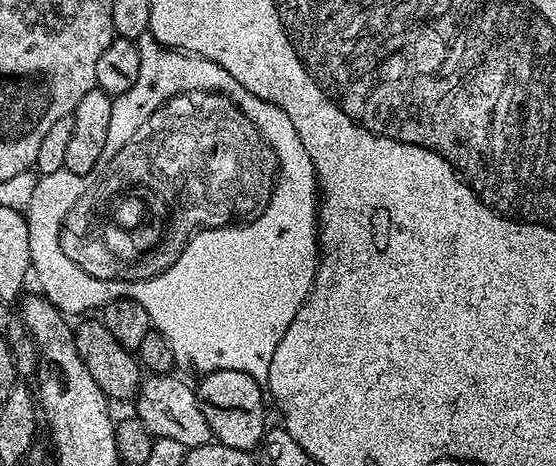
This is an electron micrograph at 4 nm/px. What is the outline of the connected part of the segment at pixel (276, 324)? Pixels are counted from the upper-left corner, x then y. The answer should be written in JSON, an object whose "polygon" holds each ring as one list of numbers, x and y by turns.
{"polygon":[[150,34,142,36,138,41,139,53,141,54,141,71,137,74,137,82,133,82,133,90,129,90,125,94,114,97,111,101,111,113,109,114,109,135,105,137,105,150,101,150,101,158,99,159,100,165,107,165,109,162,113,162,116,157,120,155,128,147,127,137,131,136,135,128,139,124,143,123,143,120,147,119,148,112,151,112,155,105,161,108,166,105,168,100,173,100,177,96,185,96,193,92,222,92,224,96,228,96,237,107,241,110,241,114,245,114,245,118,249,118,249,122,253,122,253,126,261,134,261,138,267,135,267,139,270,141,270,145,275,155,275,162,277,165,277,175,275,177,274,192,269,202,269,211,262,219,253,221,251,225,239,224,238,226,211,226,207,229,206,235,199,236,198,240,195,240,194,244,191,244,191,248,187,249,186,256,183,256,179,260,179,264,167,272,163,277,159,277,159,280,154,280,151,284,146,284,145,281,131,281,126,278,112,278,99,279,93,275,86,274,85,270,81,270,76,263,66,258,61,249,55,248,55,220,59,220,59,217,63,216,63,208,67,208,67,204,71,204,71,200,59,200,59,196,55,196,55,200,47,200,47,204,43,204,43,192,47,192,47,188,55,188,55,180,50,180,45,176,36,179,36,184,32,188,31,192,31,205,25,208,25,215,27,217,27,225,29,226,29,250,31,251,31,267,33,270,33,276,36,276,37,282,40,286,38,288,40,293,46,296,47,300,51,304,57,306,59,311,66,316,73,316,73,314,89,314,91,310,101,310,109,301,115,301,120,299,131,299,133,301,140,302,149,314,152,327,159,332,166,341,169,342,169,346,173,349,174,360,176,365,181,369,187,368,189,370,198,370,198,375,204,376,210,372,216,372,217,370,238,370,241,373,249,374,255,381,264,383,268,376,269,364,272,362,273,353,277,348,278,343,281,340,282,334,285,334,285,330,289,330,289,322,293,322,293,318,297,314,300,304,304,304,307,301,307,295,311,292,311,287,315,281,315,269,319,266,319,257,321,255,319,250,319,213,317,211,317,189,319,187,319,179,315,173,315,167,313,166,313,158,309,158,309,150,305,150,305,146,301,143,301,138,297,134,297,129,293,127,293,122,289,118,289,114,285,114,285,110,281,110,277,106,273,106,273,102,269,102,265,98,257,98,257,94,253,94,253,90,245,90,245,86,241,86,241,82,237,82,237,78,233,78,233,74,229,74,229,70,225,70,225,66,217,66,217,62,212,60,206,60,203,56,193,56,190,52,180,52,178,50,172,50,170,48,163,47,162,44,158,44]]}

